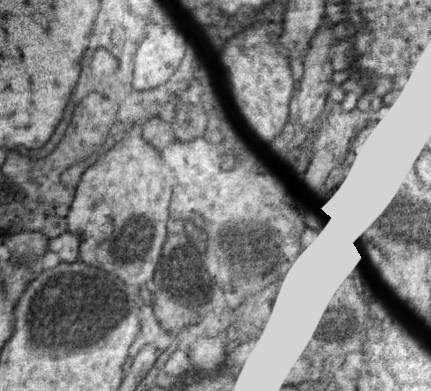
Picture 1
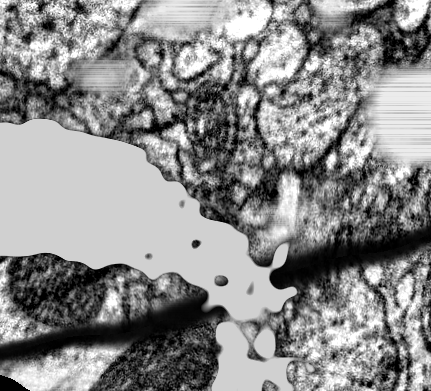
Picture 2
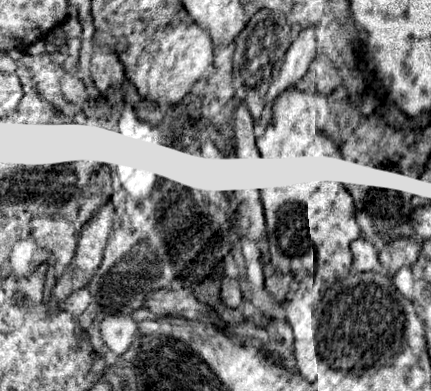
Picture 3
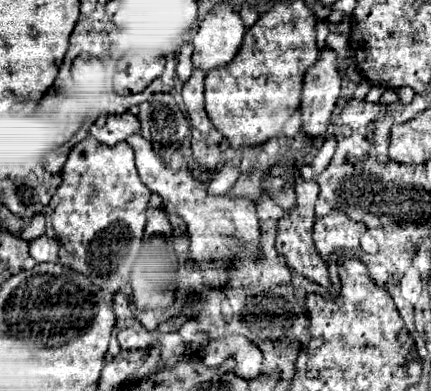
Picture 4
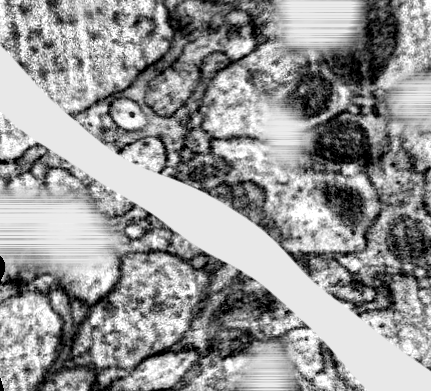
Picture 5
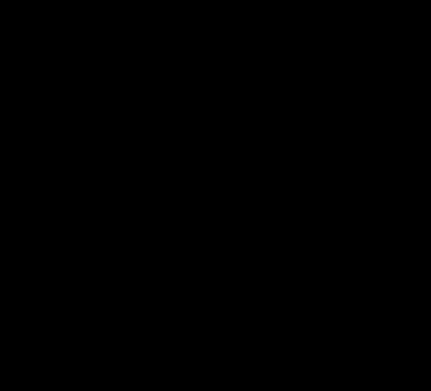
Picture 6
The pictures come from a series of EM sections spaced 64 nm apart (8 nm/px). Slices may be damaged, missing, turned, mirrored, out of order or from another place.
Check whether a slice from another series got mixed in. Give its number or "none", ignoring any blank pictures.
none

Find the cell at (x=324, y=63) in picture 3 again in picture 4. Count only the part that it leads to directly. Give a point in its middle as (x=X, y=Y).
(x=119, y=128)

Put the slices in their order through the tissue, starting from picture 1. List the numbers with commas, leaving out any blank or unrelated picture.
1, 5, 4, 2, 3

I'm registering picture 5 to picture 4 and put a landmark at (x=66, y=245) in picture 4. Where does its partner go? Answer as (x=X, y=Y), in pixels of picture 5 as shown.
(x=301, y=55)

